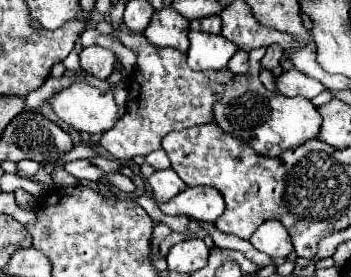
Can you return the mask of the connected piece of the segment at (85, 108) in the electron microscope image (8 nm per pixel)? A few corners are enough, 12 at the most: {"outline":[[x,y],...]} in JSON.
{"outline":[[73,83],[47,99],[77,131],[105,133],[117,121],[111,91]]}

